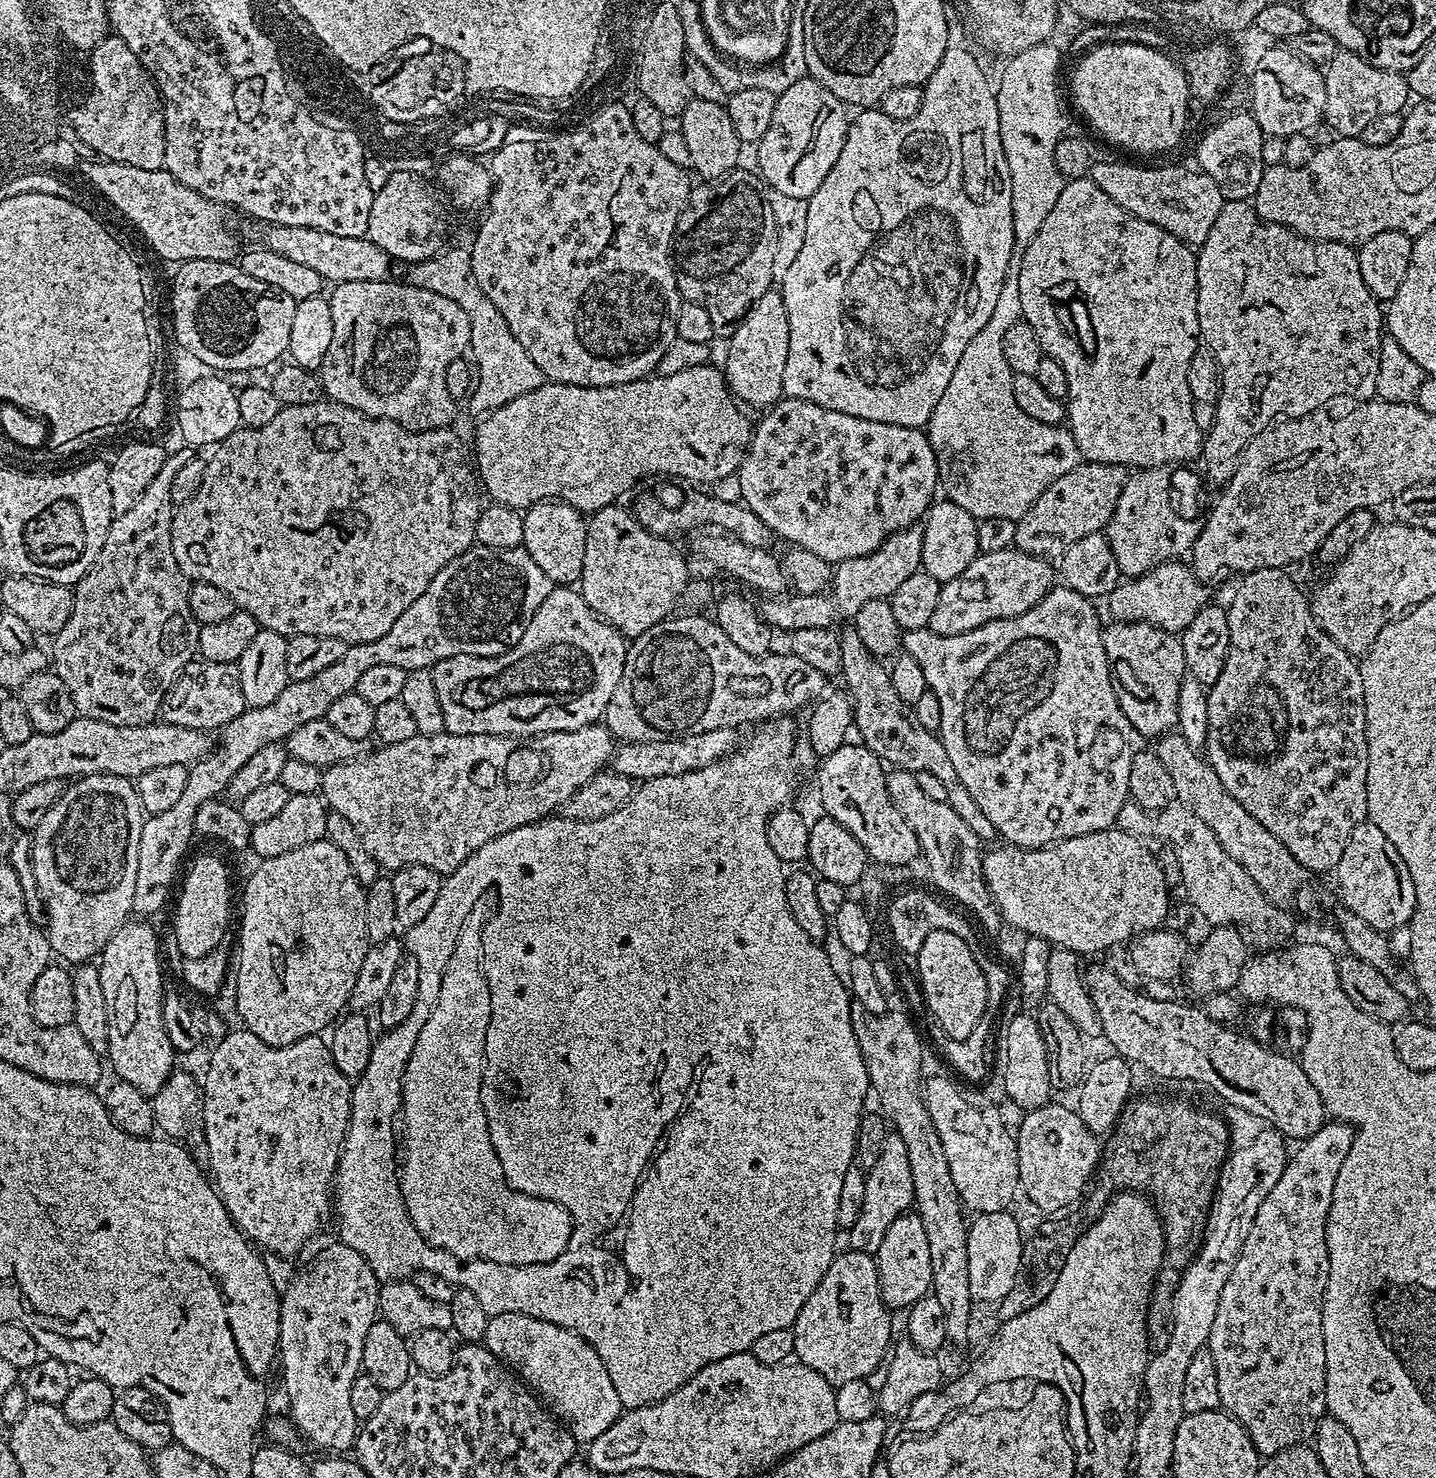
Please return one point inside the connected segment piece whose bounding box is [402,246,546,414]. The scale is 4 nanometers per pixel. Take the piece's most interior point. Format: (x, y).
(503, 371)

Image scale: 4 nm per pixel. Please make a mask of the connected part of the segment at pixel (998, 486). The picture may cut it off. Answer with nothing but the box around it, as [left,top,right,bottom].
[926,270,1082,520]

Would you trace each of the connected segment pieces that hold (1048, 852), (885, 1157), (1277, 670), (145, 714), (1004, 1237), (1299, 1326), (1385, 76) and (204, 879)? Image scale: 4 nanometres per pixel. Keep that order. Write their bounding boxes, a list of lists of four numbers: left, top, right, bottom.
[[983,826,1170,954],[847,1134,914,1253],[1206,568,1368,873],[50,451,202,726],[967,1211,1023,1303],[1206,1118,1357,1457],[1323,51,1410,138],[172,856,232,960]]

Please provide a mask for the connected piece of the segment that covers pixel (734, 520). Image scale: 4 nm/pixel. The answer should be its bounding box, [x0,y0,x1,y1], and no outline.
[634,490,774,549]

